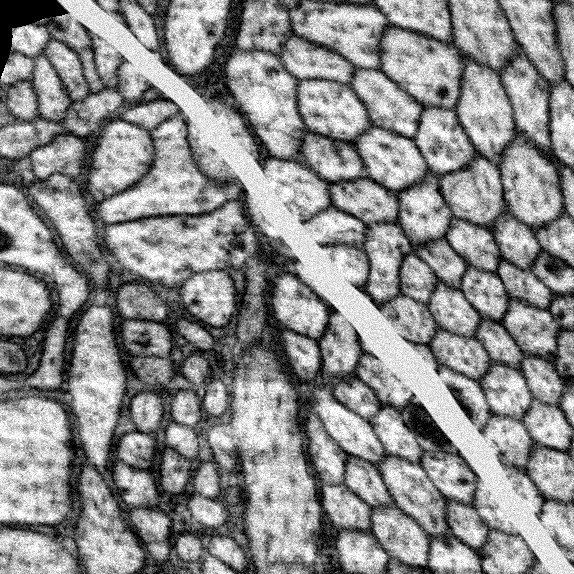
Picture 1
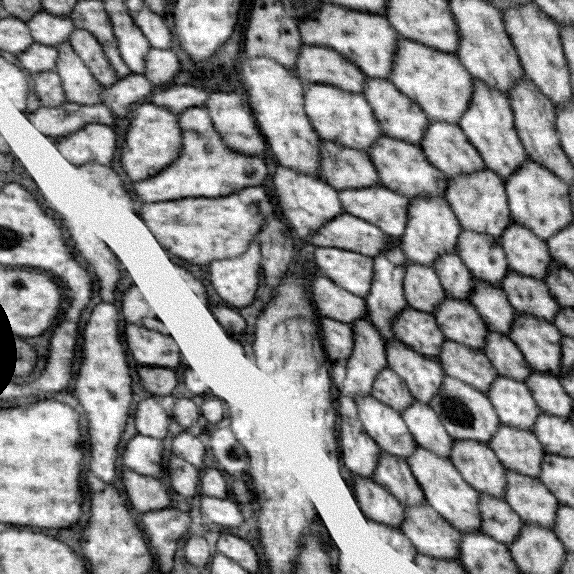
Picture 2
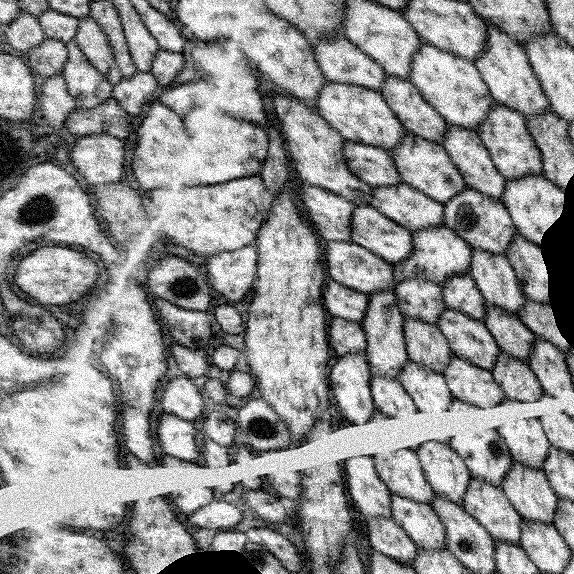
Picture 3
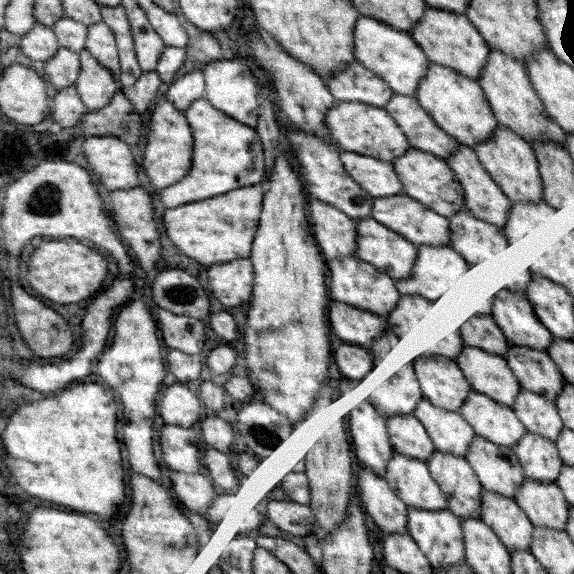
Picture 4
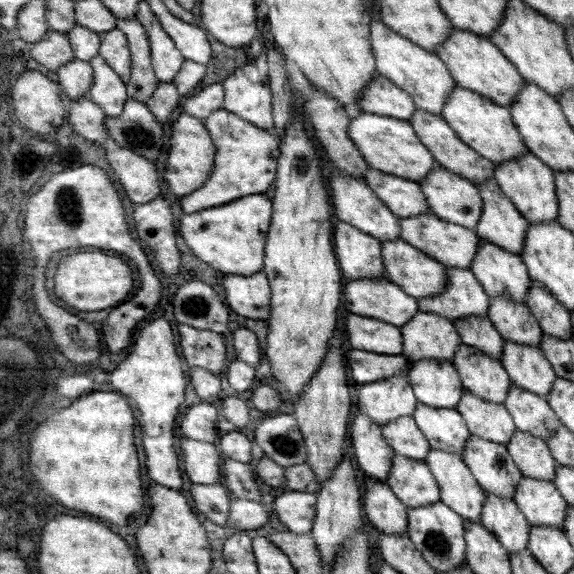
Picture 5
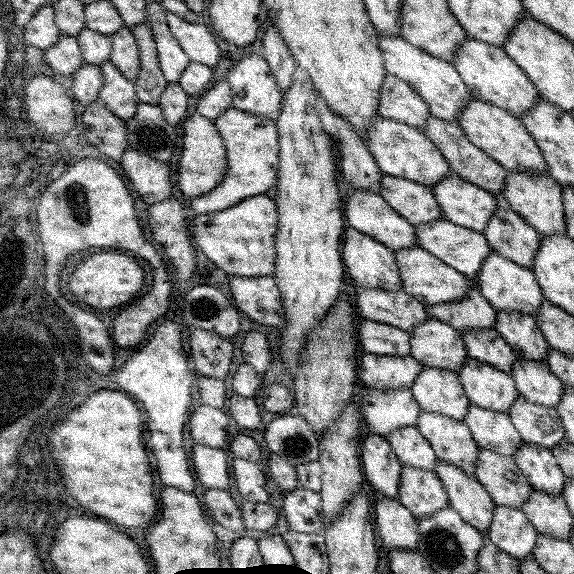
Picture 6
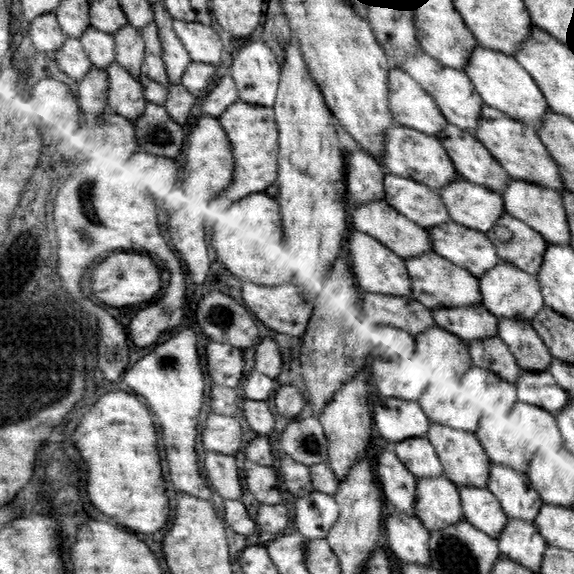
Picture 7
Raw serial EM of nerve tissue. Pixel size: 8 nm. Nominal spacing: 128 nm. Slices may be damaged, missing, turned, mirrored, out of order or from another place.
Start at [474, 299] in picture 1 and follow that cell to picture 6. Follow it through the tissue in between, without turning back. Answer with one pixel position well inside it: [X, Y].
[536, 382]

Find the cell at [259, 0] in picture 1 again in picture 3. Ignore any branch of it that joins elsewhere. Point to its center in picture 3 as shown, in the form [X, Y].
[279, 50]

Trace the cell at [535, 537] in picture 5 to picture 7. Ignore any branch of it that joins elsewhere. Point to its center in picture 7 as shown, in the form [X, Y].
[560, 566]

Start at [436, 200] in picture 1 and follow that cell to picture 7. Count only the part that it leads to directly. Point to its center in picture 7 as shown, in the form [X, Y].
[476, 322]

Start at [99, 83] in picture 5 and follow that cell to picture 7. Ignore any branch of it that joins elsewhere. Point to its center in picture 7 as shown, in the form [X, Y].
[128, 97]

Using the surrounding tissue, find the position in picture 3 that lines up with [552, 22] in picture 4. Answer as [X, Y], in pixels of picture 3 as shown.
[570, 25]

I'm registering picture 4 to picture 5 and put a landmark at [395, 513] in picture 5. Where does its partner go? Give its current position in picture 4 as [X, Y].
[406, 524]

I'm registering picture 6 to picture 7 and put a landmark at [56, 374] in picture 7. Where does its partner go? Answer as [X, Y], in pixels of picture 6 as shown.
[52, 371]

